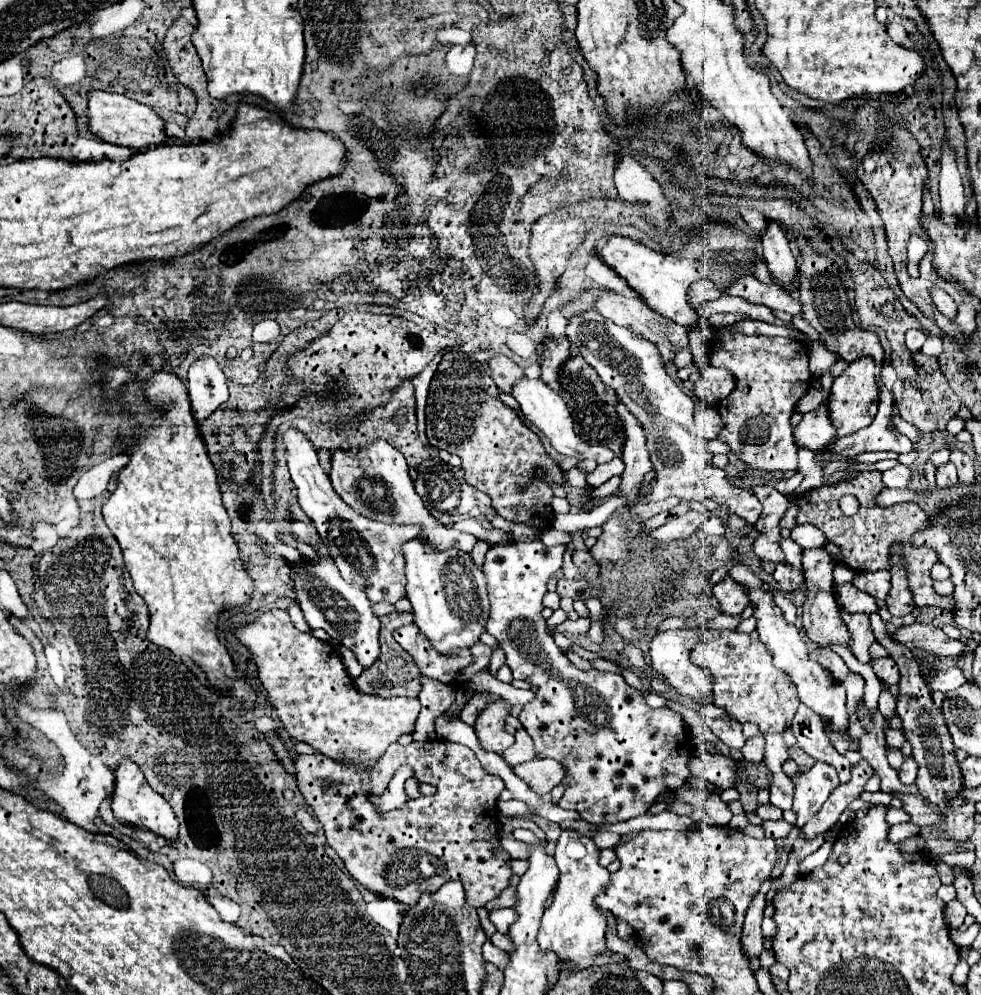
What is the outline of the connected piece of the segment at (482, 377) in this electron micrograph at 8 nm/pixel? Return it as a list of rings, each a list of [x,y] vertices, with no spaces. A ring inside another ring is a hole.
[[[459,352],[443,354],[427,396],[427,438],[431,446],[457,454],[463,460],[465,480],[489,492],[497,514],[511,522],[551,528],[551,484],[561,484],[563,474],[547,456],[539,436],[521,422],[513,408],[499,400],[493,378],[479,362]],[[537,468],[543,470],[543,476],[535,474]]]

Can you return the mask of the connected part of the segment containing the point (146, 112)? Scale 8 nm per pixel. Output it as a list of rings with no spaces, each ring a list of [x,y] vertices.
[[[93,90],[89,94],[89,130],[99,136],[103,142],[141,148],[141,146],[157,146],[167,140],[165,136],[165,120],[149,106],[127,98],[125,94],[111,94],[103,90]]]

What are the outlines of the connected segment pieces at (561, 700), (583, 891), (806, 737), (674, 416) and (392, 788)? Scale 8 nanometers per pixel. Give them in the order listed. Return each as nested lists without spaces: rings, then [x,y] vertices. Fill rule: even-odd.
[[[511,542],[511,544],[505,544],[505,546],[491,546],[489,552],[485,554],[485,562],[483,562],[483,572],[487,576],[487,590],[489,590],[489,600],[491,600],[491,614],[489,614],[489,620],[487,620],[487,632],[491,636],[497,638],[497,642],[501,644],[501,648],[505,650],[505,656],[507,656],[507,666],[511,668],[513,672],[513,678],[519,678],[519,680],[525,680],[533,686],[537,686],[537,698],[529,704],[523,706],[521,714],[519,714],[519,720],[523,724],[523,728],[529,732],[529,736],[535,740],[535,750],[539,752],[539,758],[553,758],[557,762],[563,764],[565,768],[565,778],[563,778],[563,784],[567,786],[565,788],[565,794],[561,796],[559,800],[559,806],[561,808],[567,808],[567,810],[577,810],[581,814],[583,820],[591,822],[591,824],[615,824],[615,822],[623,822],[623,820],[629,820],[629,818],[635,818],[635,816],[641,816],[649,810],[649,806],[655,802],[655,798],[661,794],[661,792],[673,792],[677,788],[689,788],[687,786],[687,778],[691,776],[689,772],[689,746],[687,744],[687,736],[685,736],[685,724],[683,724],[683,718],[681,714],[677,714],[675,710],[671,708],[651,708],[647,706],[645,698],[635,690],[631,688],[623,676],[619,674],[611,674],[611,672],[599,672],[599,670],[591,670],[591,672],[583,672],[579,668],[575,668],[567,656],[557,648],[557,644],[553,642],[553,638],[545,632],[545,620],[541,618],[541,610],[543,610],[543,594],[547,592],[547,580],[561,568],[561,562],[563,562],[563,552],[565,552],[565,546],[545,546],[543,542]]]
[[[563,830],[557,848],[555,862],[559,866],[561,878],[553,894],[553,904],[545,910],[541,918],[541,928],[537,940],[543,950],[553,950],[559,958],[571,962],[575,968],[589,968],[593,964],[611,964],[621,960],[621,954],[609,956],[605,950],[605,930],[607,918],[595,906],[595,896],[599,896],[609,884],[609,870],[599,864],[599,848],[587,836],[575,830]]]
[[[799,706],[791,730],[797,738],[797,744],[815,760],[823,760],[835,766],[841,784],[847,783],[851,778],[851,764],[845,756],[841,756],[825,736],[823,720],[807,706]]]
[[[585,310],[571,316],[567,324],[567,338],[597,370],[601,380],[617,392],[619,400],[639,418],[647,432],[647,448],[657,472],[657,482],[652,485],[649,494],[639,495],[635,503],[657,502],[667,496],[695,502],[713,500],[719,506],[725,506],[731,514],[743,518],[749,526],[757,524],[761,514],[759,498],[751,490],[735,486],[723,468],[713,466],[713,454],[709,452],[707,442],[695,434],[693,398],[689,398],[677,382],[671,380],[665,364],[661,364],[661,354],[655,344],[649,344],[643,336],[633,336],[629,328],[605,320],[595,310]]]
[[[399,768],[397,774],[391,778],[385,794],[379,796],[379,798],[373,796],[371,802],[377,804],[377,806],[381,808],[381,812],[389,812],[389,810],[393,810],[393,808],[399,808],[399,806],[407,800],[407,794],[405,794],[403,784],[405,784],[405,780],[411,778],[411,776],[413,776],[413,770],[411,770],[411,768]]]

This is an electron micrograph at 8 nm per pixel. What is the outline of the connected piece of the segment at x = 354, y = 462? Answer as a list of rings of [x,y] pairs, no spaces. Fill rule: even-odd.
[[[377,438],[373,442],[367,442],[367,446],[357,450],[333,450],[331,452],[331,482],[335,492],[357,512],[361,512],[367,518],[381,520],[387,524],[423,524],[423,536],[431,546],[439,550],[447,548],[461,548],[465,552],[471,552],[477,538],[467,532],[459,532],[455,528],[437,526],[437,520],[433,520],[429,514],[421,516],[421,498],[413,488],[413,482],[407,474],[409,466],[403,458],[403,454],[393,448],[389,442]]]

